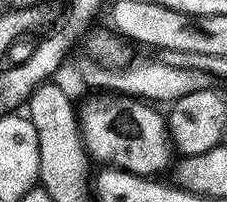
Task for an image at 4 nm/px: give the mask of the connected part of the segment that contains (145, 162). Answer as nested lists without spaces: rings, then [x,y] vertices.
[[[99,93],[96,99],[88,101],[78,112],[79,130],[83,132],[83,145],[87,148],[87,154],[99,165],[118,167],[134,175],[155,177],[172,166],[173,146],[170,133],[167,128],[167,120],[164,112],[154,111],[152,104],[140,101],[135,97],[128,97],[122,93]]]

